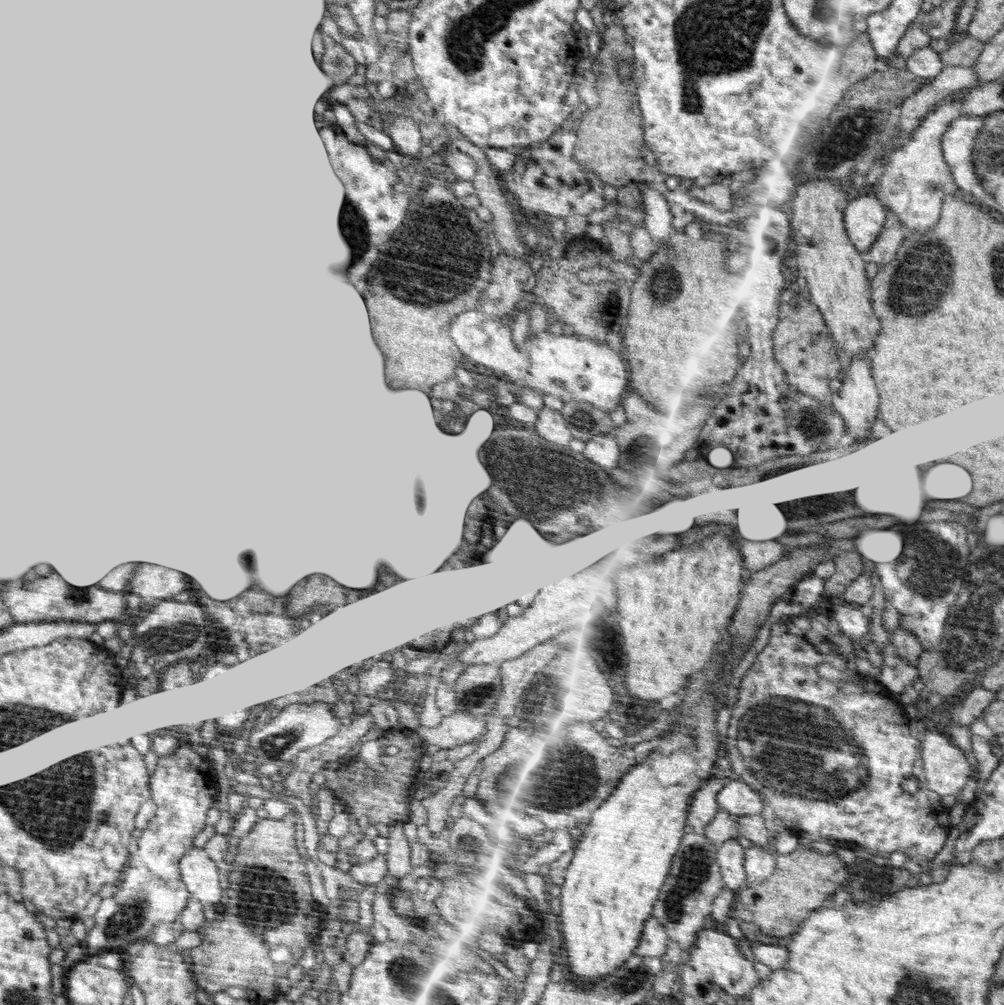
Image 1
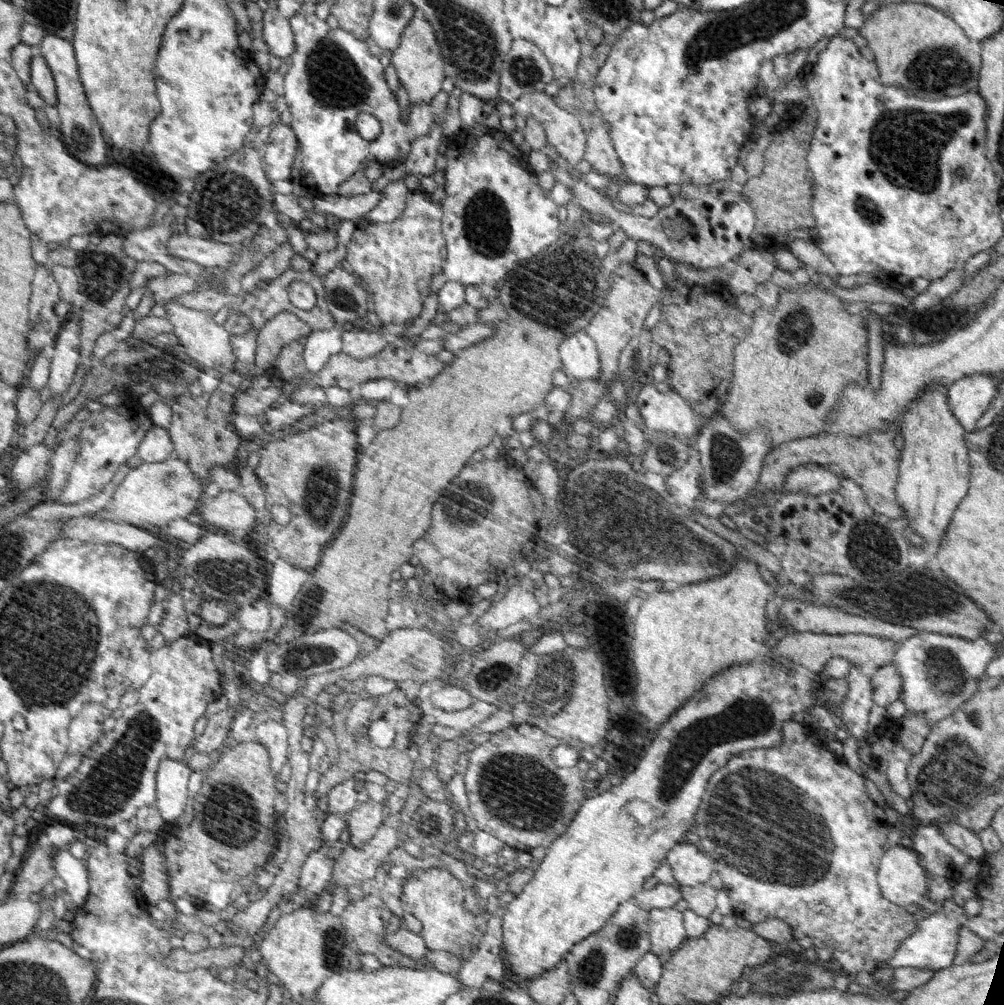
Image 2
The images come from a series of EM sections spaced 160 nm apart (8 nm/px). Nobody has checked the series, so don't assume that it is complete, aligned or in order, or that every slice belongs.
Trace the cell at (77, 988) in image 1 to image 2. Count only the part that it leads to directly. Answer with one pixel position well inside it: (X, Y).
(74, 872)

